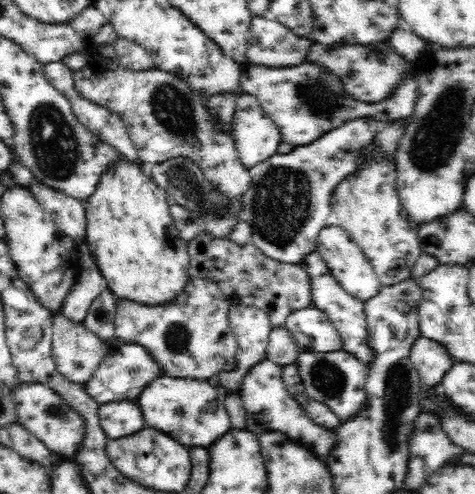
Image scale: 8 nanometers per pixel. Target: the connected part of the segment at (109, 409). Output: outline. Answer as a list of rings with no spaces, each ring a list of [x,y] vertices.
[[[119,401],[99,406],[99,419],[105,435],[117,439],[146,427],[141,406],[136,401]]]

